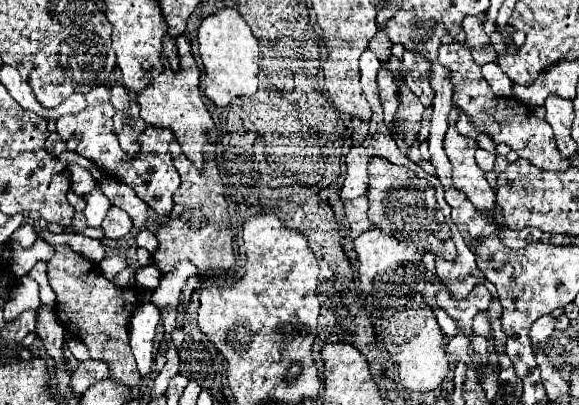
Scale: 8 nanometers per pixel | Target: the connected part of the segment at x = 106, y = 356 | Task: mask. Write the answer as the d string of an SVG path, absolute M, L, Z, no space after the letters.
M55 247L53 259L47 263L47 273L49 283L57 295L55 313L65 331L87 345L91 359L109 363L111 379L129 387L137 387L141 383L141 373L137 371L129 347L129 319L135 307L141 303L139 289L113 285L101 275L99 267L94 267L91 261L71 251L69 247Z

